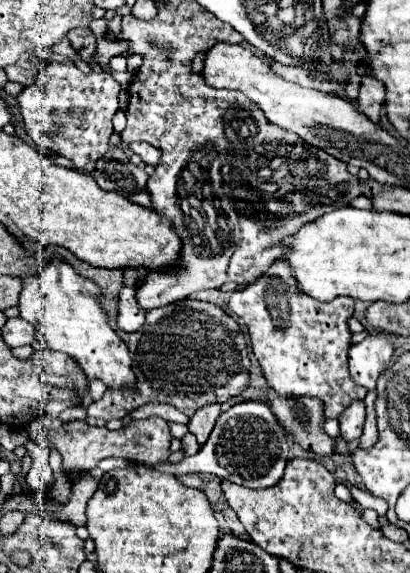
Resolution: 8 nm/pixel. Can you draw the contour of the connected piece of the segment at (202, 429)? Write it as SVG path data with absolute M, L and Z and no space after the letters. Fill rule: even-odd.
M216 403L216 405L206 405L206 407L198 409L198 411L194 413L194 417L188 421L188 429L196 435L196 439L198 439L200 445L206 443L210 431L214 429L214 423L216 423L218 415L220 415L220 403Z

